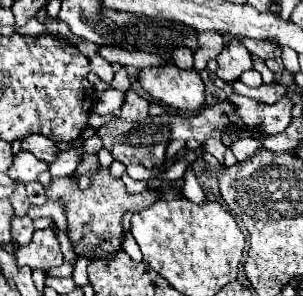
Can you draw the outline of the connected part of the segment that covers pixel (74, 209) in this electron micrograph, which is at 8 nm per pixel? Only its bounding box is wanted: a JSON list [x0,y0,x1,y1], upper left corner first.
[46,170,156,256]

